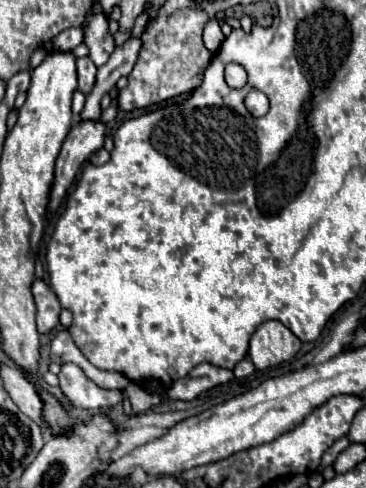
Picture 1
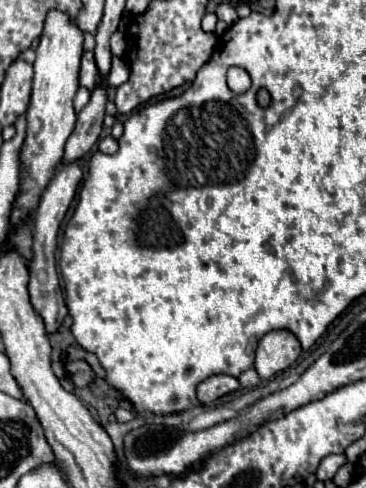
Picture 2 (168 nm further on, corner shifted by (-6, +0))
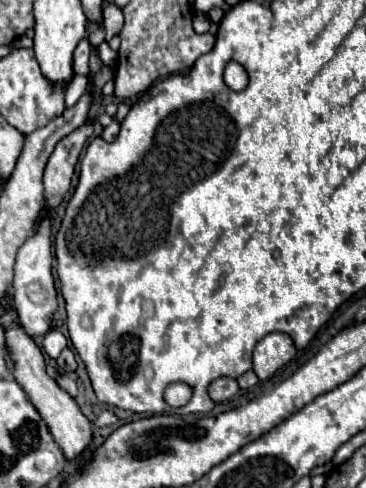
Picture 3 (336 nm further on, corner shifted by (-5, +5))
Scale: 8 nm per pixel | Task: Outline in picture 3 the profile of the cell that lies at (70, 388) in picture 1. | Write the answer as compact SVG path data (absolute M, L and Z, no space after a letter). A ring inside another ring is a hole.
M69 349L62 351L59 357L56 359L56 366L61 373L71 373L77 369L77 363L75 363L75 357Z

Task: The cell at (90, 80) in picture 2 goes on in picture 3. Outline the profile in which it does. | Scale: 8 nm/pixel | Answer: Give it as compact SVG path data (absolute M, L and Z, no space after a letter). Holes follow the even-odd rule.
M81 39L75 53L73 53L73 71L77 75L89 73L89 55L91 55L91 45L87 39Z

